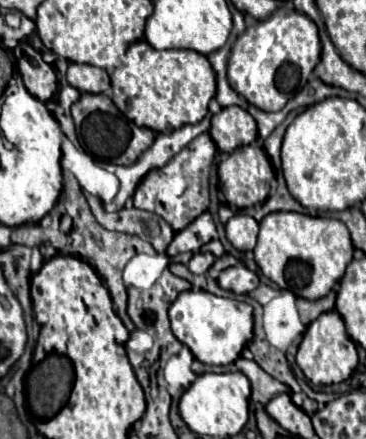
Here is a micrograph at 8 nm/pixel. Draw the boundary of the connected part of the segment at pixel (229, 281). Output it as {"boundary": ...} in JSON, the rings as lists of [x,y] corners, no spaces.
{"boundary":[[[235,265],[221,271],[217,283],[221,289],[243,295],[243,293],[251,293],[259,285],[259,277],[253,271],[249,271],[245,265]]]}

